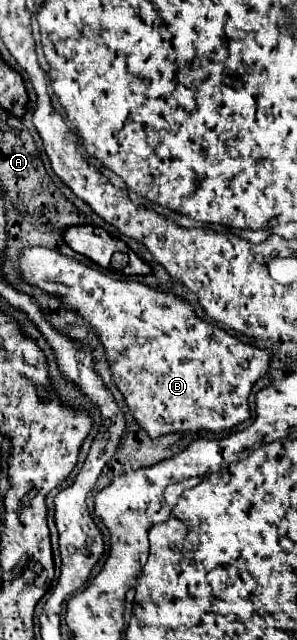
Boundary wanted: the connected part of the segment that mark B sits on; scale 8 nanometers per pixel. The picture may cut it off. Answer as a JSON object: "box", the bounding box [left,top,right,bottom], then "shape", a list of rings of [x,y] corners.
{"box":[17,247,273,437],"shape":[[[47,247],[23,249],[17,263],[27,283],[35,283],[47,293],[57,293],[63,307],[79,311],[79,315],[91,325],[91,329],[97,331],[107,351],[117,387],[125,395],[137,423],[151,437],[201,429],[219,433],[249,419],[249,391],[253,389],[253,383],[257,379],[267,375],[273,357],[271,349],[259,349],[235,335],[225,333],[221,327],[207,323],[205,319],[197,317],[191,303],[173,293],[161,293],[139,281],[113,279],[93,267],[79,263],[77,259],[69,259]]]}

